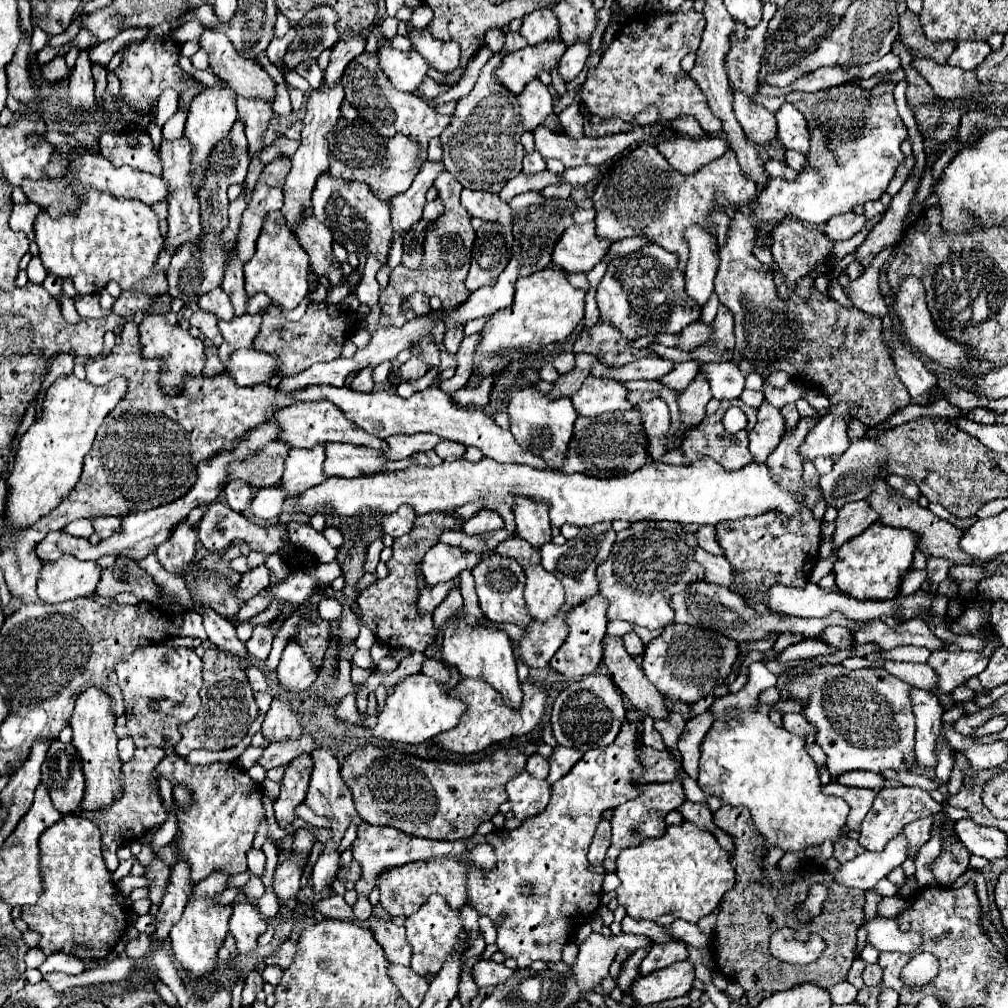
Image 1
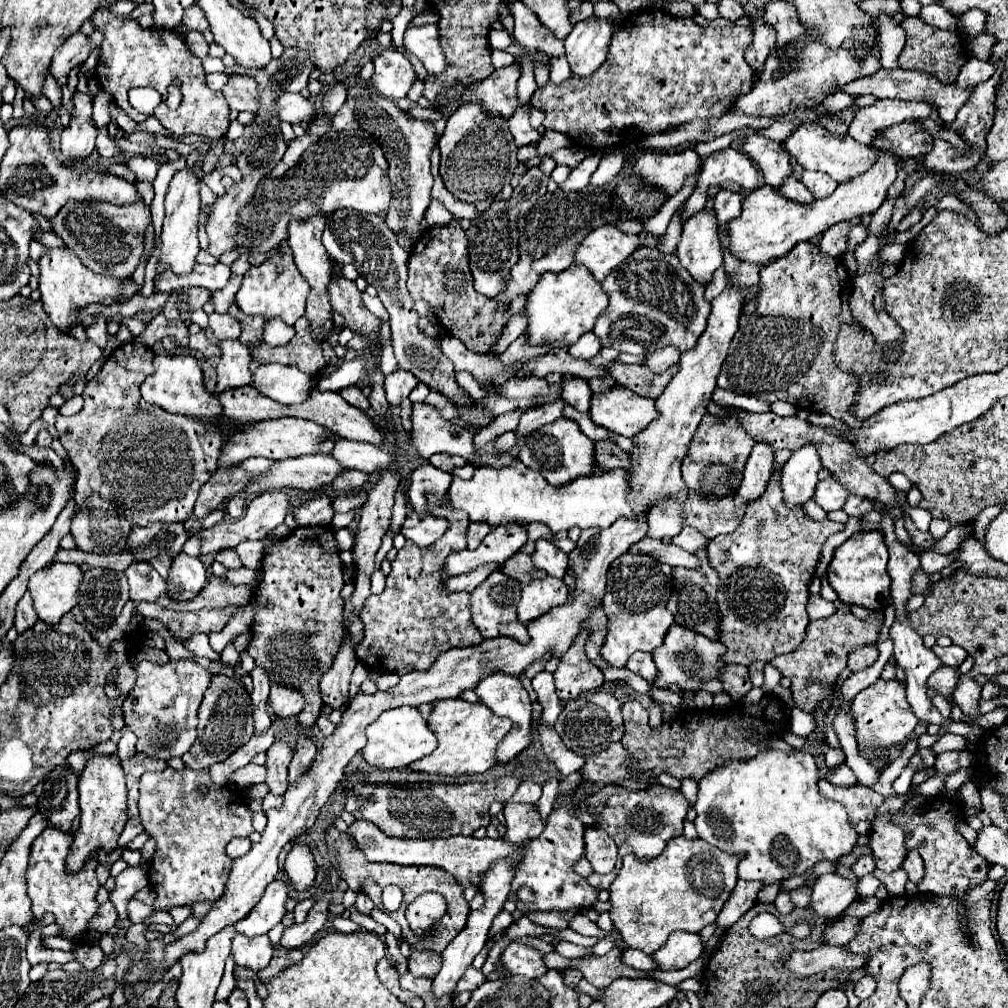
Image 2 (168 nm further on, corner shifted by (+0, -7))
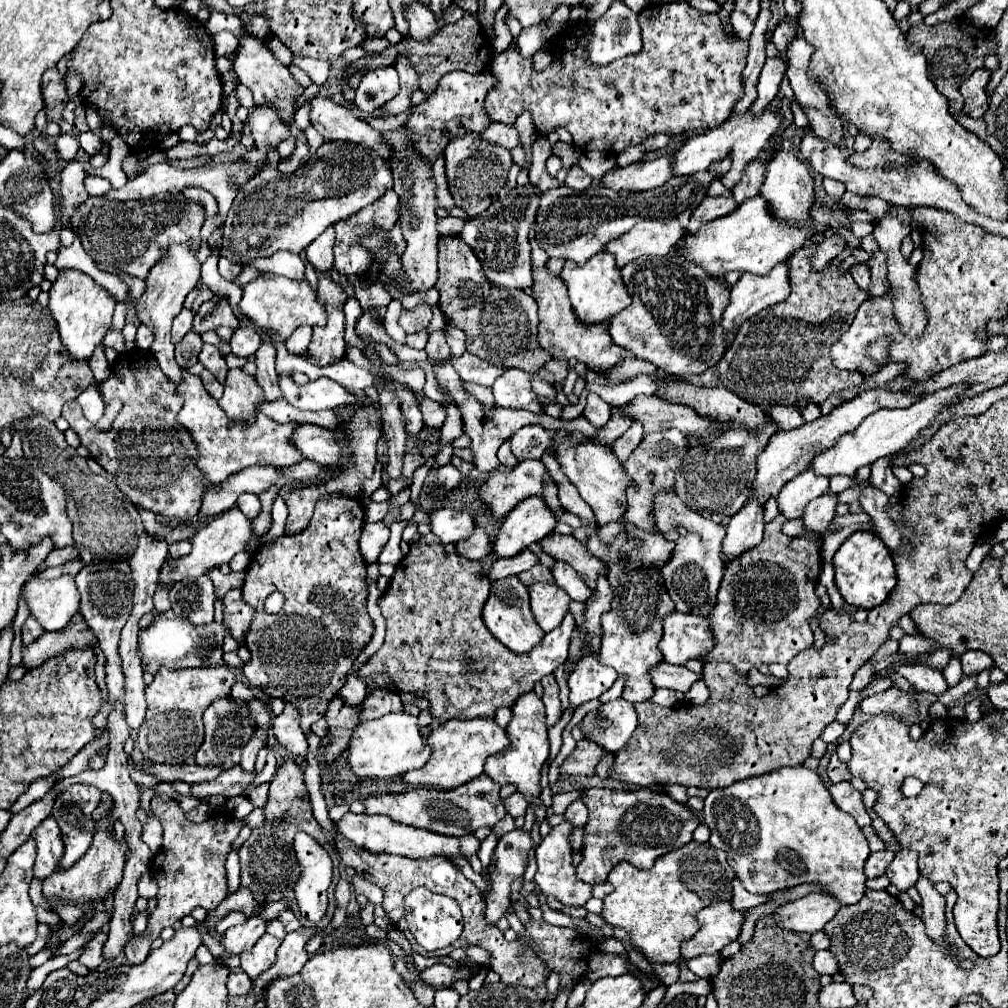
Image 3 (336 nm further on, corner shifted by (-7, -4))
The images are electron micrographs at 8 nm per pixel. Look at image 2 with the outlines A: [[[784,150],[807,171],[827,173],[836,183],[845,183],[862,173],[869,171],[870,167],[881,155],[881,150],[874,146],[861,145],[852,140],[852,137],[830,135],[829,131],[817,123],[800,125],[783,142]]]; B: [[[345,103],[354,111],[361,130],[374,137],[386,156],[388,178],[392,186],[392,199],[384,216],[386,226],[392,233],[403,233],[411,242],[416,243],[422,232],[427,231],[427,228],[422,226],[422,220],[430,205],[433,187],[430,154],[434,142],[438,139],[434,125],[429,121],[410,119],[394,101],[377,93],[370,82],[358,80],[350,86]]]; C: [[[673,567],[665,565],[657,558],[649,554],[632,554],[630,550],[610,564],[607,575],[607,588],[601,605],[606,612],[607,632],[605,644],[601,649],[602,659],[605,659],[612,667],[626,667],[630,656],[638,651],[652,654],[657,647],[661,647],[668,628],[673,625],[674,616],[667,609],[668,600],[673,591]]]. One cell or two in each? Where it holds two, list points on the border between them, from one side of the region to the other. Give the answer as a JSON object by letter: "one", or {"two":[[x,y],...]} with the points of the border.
{"A":"one","B":"one","C":"one"}

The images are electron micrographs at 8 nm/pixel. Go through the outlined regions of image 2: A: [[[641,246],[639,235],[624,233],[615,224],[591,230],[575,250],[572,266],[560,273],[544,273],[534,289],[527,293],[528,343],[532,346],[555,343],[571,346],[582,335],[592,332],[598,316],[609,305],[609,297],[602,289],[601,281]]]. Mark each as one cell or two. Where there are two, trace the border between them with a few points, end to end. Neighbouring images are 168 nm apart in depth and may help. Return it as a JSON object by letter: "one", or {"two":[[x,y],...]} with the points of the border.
{"A":{"two":[[574,264],[583,264],[590,274],[600,282]]}}

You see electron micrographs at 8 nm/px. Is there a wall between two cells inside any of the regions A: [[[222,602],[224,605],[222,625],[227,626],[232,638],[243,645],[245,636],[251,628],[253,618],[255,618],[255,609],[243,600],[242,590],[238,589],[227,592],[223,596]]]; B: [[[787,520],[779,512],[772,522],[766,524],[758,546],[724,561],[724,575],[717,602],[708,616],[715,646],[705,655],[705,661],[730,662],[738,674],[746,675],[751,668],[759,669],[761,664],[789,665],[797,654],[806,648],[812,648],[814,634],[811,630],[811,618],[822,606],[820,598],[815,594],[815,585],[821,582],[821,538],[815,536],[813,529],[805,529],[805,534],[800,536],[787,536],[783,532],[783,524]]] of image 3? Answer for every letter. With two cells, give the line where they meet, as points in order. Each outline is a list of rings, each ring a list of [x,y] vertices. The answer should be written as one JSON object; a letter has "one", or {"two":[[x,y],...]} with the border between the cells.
{"A":"one","B":"one"}

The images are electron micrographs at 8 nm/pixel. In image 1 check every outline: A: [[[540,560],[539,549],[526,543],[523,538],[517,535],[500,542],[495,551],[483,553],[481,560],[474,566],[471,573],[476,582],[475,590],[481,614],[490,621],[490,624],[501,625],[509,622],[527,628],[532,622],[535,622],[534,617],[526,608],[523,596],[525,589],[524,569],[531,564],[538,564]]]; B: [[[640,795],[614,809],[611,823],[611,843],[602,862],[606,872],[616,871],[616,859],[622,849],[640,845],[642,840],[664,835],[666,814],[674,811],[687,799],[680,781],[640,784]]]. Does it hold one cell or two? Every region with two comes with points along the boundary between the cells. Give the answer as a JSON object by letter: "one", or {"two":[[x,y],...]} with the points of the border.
{"A":{"two":[[495,550],[501,555],[513,557],[523,569]]},"B":"one"}

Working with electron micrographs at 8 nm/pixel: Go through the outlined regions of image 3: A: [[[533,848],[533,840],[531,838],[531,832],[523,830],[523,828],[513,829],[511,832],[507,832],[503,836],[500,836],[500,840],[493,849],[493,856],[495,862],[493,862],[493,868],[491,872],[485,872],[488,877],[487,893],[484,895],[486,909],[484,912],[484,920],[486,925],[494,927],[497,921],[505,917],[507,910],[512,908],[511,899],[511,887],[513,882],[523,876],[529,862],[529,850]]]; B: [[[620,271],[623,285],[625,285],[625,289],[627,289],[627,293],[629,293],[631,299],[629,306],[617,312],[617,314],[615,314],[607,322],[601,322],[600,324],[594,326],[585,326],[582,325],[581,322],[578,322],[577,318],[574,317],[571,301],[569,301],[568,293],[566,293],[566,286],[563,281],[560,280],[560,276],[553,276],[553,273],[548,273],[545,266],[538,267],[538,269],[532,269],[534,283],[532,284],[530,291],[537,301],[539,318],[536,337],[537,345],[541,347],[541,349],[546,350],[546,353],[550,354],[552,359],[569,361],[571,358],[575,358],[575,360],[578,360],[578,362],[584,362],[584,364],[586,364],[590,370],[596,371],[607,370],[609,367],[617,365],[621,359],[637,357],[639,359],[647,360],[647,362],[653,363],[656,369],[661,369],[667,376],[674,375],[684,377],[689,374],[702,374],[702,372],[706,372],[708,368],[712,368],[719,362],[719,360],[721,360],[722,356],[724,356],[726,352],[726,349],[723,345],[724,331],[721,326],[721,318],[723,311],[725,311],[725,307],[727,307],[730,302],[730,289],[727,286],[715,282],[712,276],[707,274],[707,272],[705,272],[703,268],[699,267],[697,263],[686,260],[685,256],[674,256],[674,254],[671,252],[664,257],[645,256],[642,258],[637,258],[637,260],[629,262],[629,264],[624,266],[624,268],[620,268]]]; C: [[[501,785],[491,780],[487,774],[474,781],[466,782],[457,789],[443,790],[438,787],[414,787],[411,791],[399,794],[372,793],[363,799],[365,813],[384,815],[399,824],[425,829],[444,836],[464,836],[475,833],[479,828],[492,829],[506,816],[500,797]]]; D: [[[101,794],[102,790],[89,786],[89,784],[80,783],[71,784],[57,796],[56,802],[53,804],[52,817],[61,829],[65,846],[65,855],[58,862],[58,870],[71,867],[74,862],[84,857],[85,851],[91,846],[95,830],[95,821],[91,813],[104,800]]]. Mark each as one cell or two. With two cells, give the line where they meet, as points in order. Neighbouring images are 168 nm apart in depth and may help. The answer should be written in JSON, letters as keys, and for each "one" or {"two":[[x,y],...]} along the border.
{"A":"one","B":{"two":[[608,321],[608,334],[611,340],[624,348],[632,356]]},"C":"one","D":"one"}

